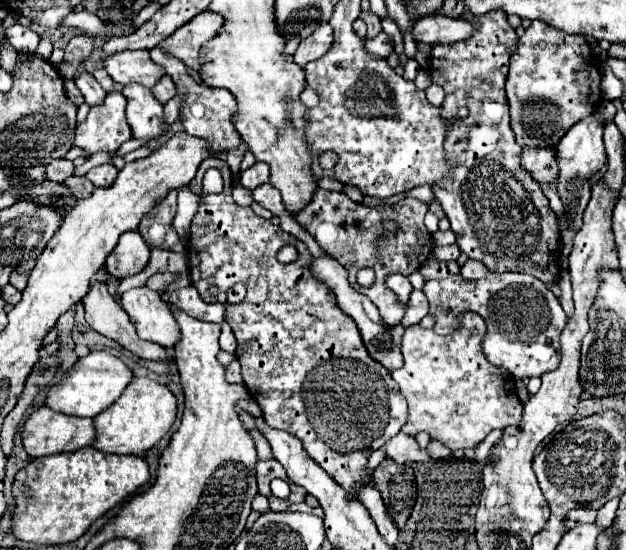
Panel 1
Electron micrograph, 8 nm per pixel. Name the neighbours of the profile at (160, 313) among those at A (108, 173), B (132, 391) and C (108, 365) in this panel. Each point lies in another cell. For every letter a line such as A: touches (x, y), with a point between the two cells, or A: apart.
A: apart
B: apart
C: apart

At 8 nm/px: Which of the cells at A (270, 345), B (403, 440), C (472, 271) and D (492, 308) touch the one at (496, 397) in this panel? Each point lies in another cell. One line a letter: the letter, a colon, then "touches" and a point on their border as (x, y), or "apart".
A: touches (402, 396)
B: touches (406, 433)
C: apart
D: touches (482, 341)

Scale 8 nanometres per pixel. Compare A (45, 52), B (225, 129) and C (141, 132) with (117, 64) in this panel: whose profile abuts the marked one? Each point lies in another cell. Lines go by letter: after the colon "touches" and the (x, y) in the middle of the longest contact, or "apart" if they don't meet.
A: apart
B: touches (157, 62)
C: touches (138, 84)

